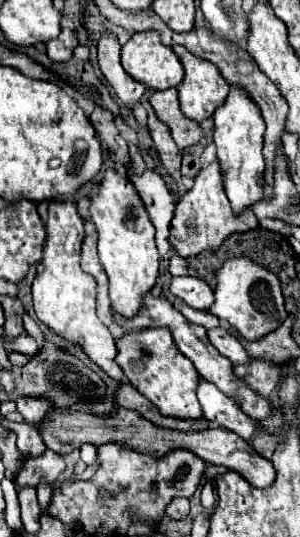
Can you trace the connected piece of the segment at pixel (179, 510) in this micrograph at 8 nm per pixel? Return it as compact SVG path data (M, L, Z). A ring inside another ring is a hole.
M175 498L171 502L171 506L167 506L167 514L173 518L173 520L181 520L189 514L189 500L187 498Z

